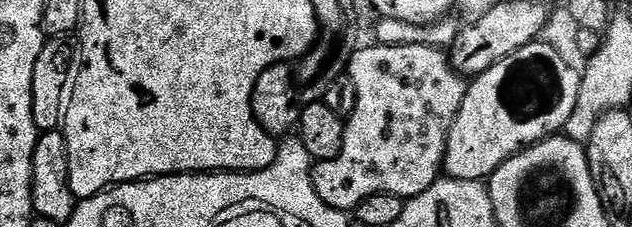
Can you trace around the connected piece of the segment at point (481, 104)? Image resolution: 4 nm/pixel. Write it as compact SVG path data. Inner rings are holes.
M542 41L523 45L523 49L503 57L503 61L491 65L491 69L476 76L466 86L463 105L459 105L459 113L447 137L444 174L459 181L488 180L495 169L503 165L503 161L515 157L525 147L542 143L543 140L564 132L567 117L571 117L575 101L579 101L580 84L581 73L571 69L551 45Z

